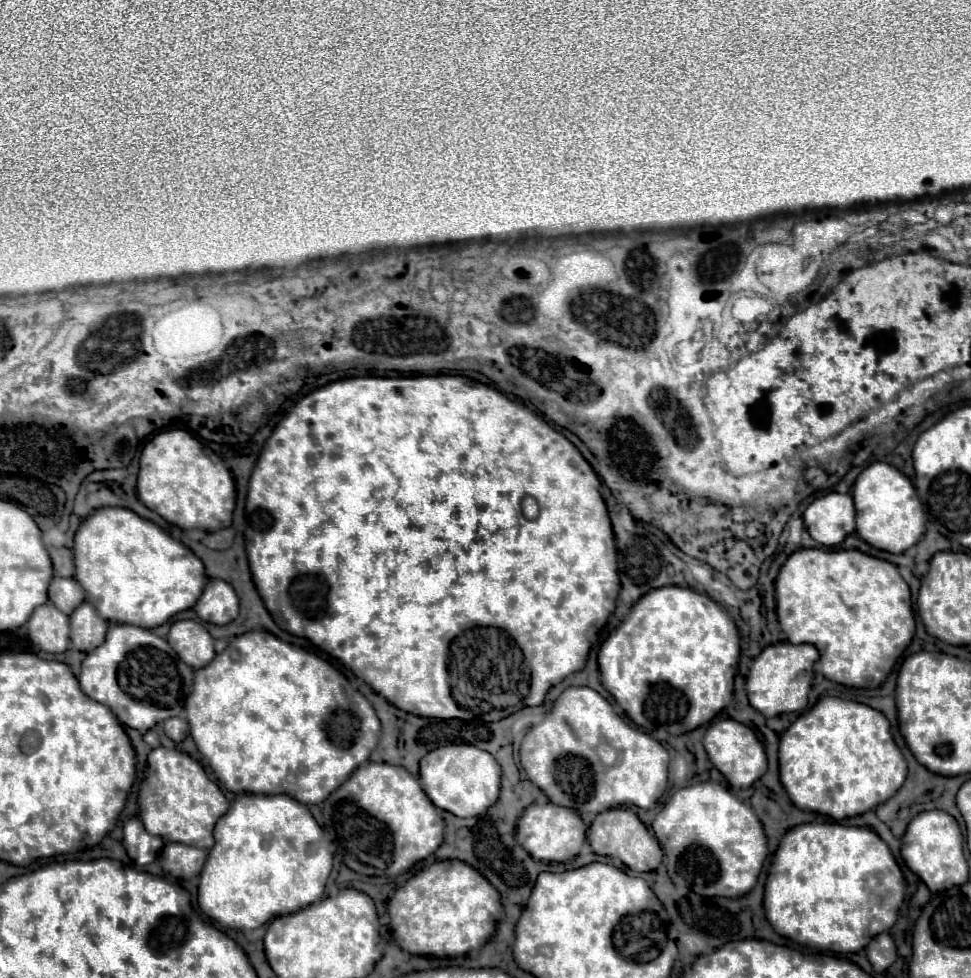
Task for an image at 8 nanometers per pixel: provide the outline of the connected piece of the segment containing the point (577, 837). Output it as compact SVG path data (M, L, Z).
M553 802L547 804L531 804L517 822L517 842L535 858L547 862L565 862L579 854L585 842L585 822L575 810L567 810L565 806L557 806Z

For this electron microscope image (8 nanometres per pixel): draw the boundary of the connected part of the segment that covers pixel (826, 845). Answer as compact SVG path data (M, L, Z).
M813 822L799 824L781 838L769 868L763 908L773 930L797 944L831 952L854 953L865 948L875 934L881 934L895 924L903 904L903 892L903 874L893 854L875 832L871 834L871 828Z

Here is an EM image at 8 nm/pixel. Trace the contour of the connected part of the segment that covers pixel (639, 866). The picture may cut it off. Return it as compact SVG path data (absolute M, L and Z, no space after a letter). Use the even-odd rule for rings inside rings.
M613 808L613 810L597 814L589 826L587 838L589 838L589 844L595 854L617 858L635 872L651 872L663 860L663 850L661 850L657 838L651 836L649 830L645 828L645 824L637 818L637 814L633 814L627 808Z

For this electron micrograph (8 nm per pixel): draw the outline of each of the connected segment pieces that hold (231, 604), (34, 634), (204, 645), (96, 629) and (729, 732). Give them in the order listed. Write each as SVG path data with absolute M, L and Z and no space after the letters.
M209 580L201 598L195 604L195 612L201 620L223 626L237 618L239 598L229 582Z
M51 602L35 608L27 622L29 638L41 650L57 654L69 646L69 616L51 606Z
M177 620L169 630L167 642L191 668L203 668L215 656L215 640L195 620Z
M83 602L71 614L71 642L81 652L91 652L103 642L109 622L99 618L93 604Z
M727 718L727 720L719 720L719 722L711 724L703 738L703 746L705 746L705 752L707 752L709 760L713 762L713 766L727 778L727 782L735 790L749 788L767 770L767 756L765 756L763 744L757 740L755 732L749 726L745 726L737 720Z

